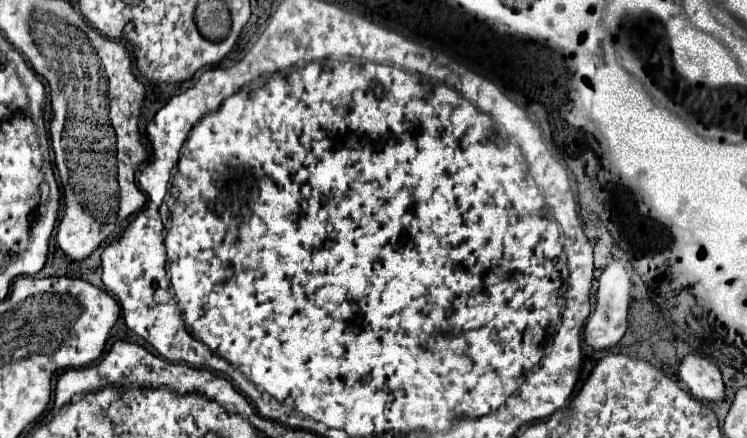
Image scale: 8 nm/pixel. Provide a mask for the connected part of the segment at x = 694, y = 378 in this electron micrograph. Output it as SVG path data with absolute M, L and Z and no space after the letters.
M690 352L680 362L680 378L696 400L718 402L724 398L720 368L698 352Z

